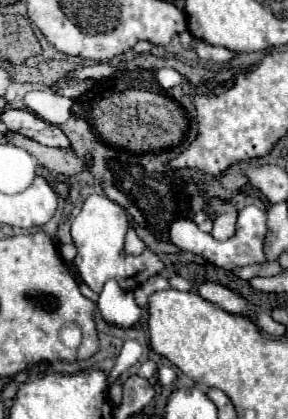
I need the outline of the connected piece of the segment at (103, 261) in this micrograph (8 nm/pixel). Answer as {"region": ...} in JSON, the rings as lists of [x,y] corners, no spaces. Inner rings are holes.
{"region":[[[92,194],[84,200],[82,210],[76,216],[76,224],[72,224],[72,242],[78,248],[74,264],[82,280],[94,292],[100,292],[104,282],[110,278],[116,280],[122,288],[134,290],[138,284],[146,282],[150,276],[158,274],[164,268],[164,262],[148,248],[140,256],[128,256],[124,252],[124,238],[126,238],[124,218],[126,218],[126,210],[122,206],[114,204],[106,196]]]}

